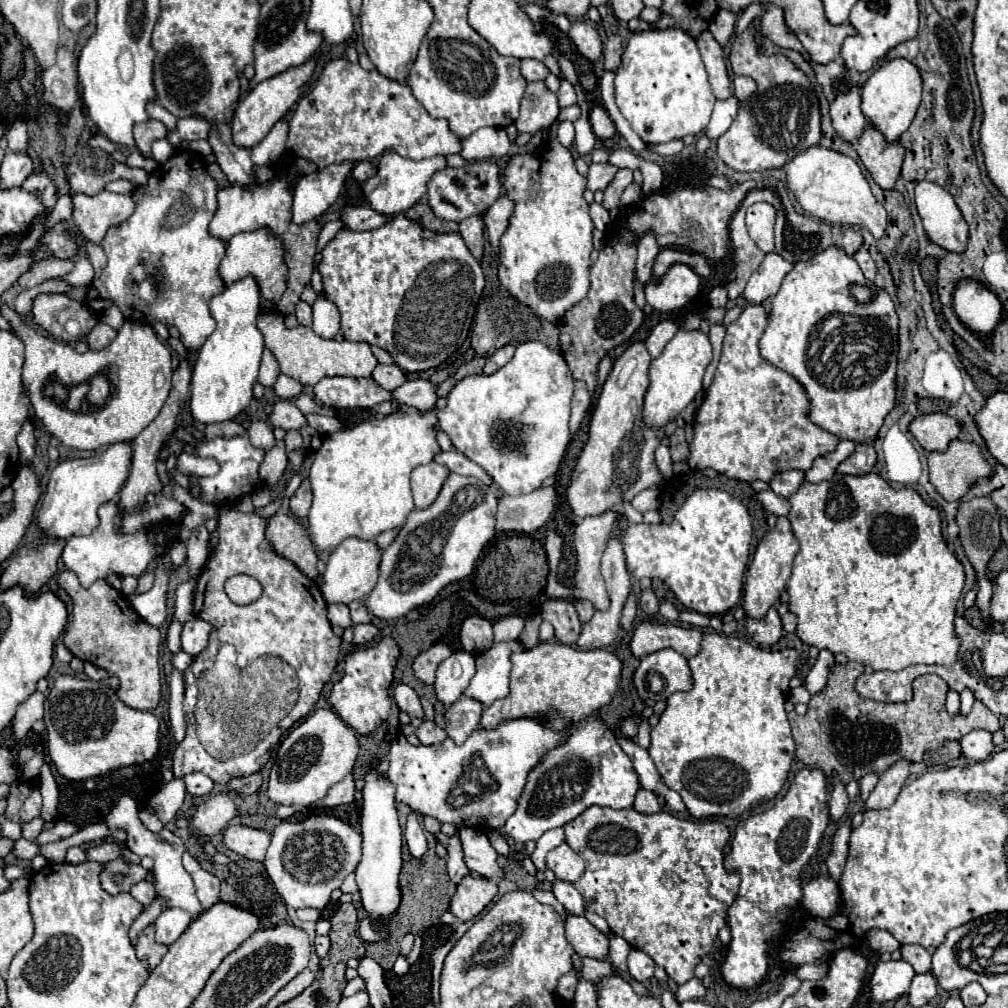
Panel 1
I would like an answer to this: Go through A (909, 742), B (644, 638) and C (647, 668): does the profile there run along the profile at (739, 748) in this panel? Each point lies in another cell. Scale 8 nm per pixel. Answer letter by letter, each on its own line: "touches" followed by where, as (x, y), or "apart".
A: touches (791, 734)
B: touches (699, 646)
C: touches (693, 681)

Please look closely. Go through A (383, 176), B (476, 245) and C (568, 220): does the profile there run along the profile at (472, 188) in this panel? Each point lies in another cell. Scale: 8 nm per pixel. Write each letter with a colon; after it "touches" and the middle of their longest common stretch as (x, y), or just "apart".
A: touches (431, 178)
B: touches (469, 216)
C: touches (500, 178)

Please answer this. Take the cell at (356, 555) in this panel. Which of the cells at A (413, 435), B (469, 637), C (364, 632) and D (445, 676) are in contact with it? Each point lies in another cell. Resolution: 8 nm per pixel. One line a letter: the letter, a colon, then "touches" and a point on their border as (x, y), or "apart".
A: touches (350, 537)
B: apart
C: apart
D: apart

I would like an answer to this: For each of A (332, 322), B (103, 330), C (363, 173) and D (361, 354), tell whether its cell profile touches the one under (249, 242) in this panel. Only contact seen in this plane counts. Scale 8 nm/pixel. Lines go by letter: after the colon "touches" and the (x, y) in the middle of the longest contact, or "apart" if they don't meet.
A: apart
B: apart
C: apart
D: touches (268, 309)

